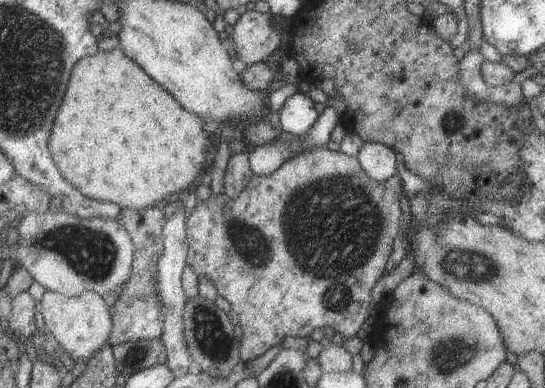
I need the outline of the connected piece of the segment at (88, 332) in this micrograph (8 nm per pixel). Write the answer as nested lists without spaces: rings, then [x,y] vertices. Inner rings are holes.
[[[45,290],[37,302],[39,324],[49,332],[59,346],[73,359],[86,361],[105,342],[111,331],[111,309],[103,302],[103,297],[92,291],[84,291],[77,297],[65,297],[56,292]]]

